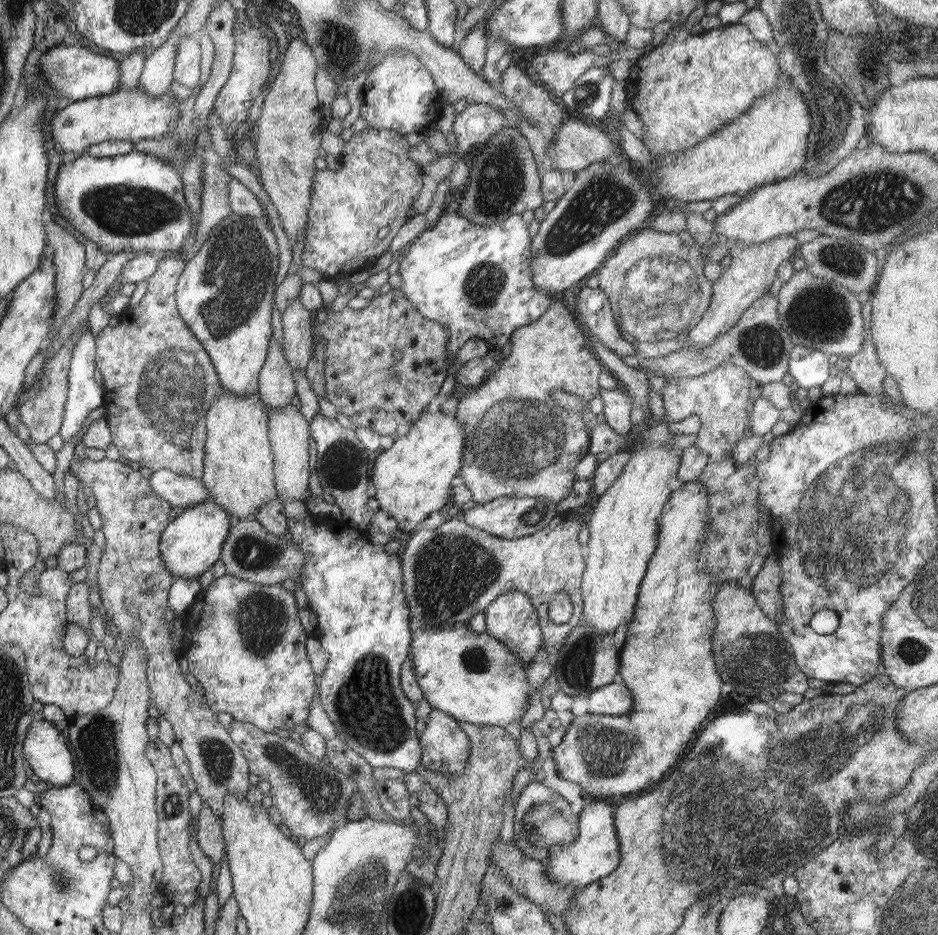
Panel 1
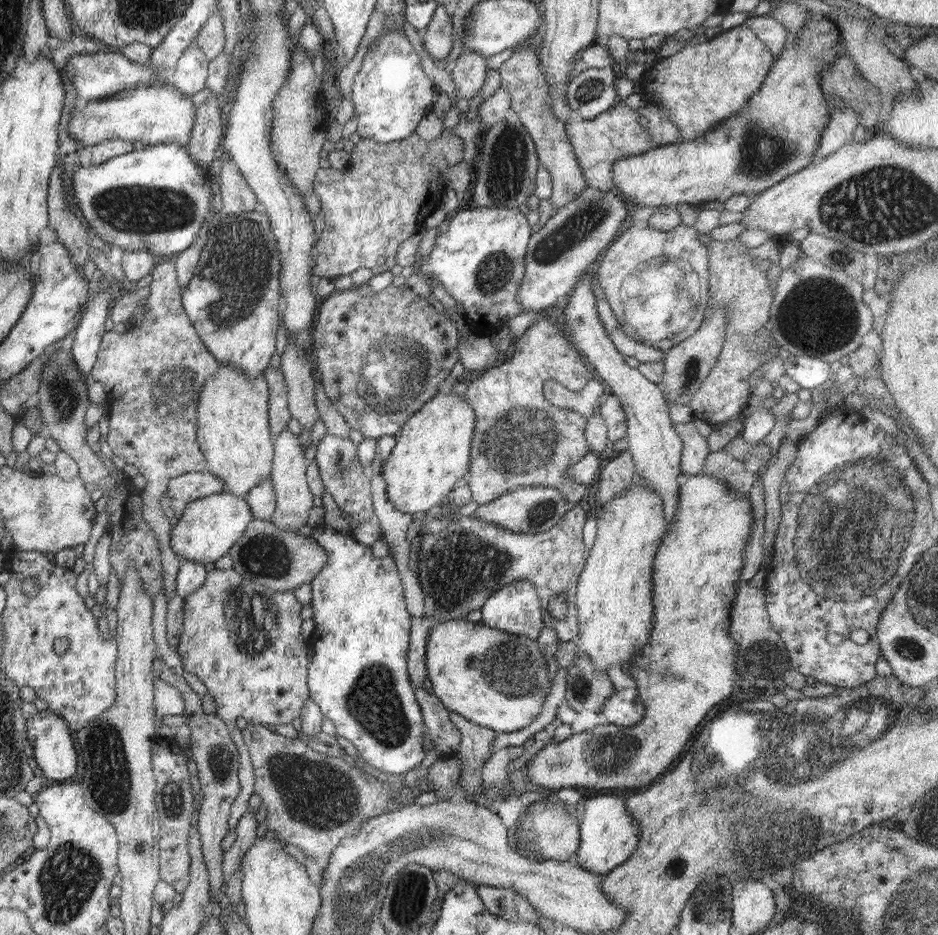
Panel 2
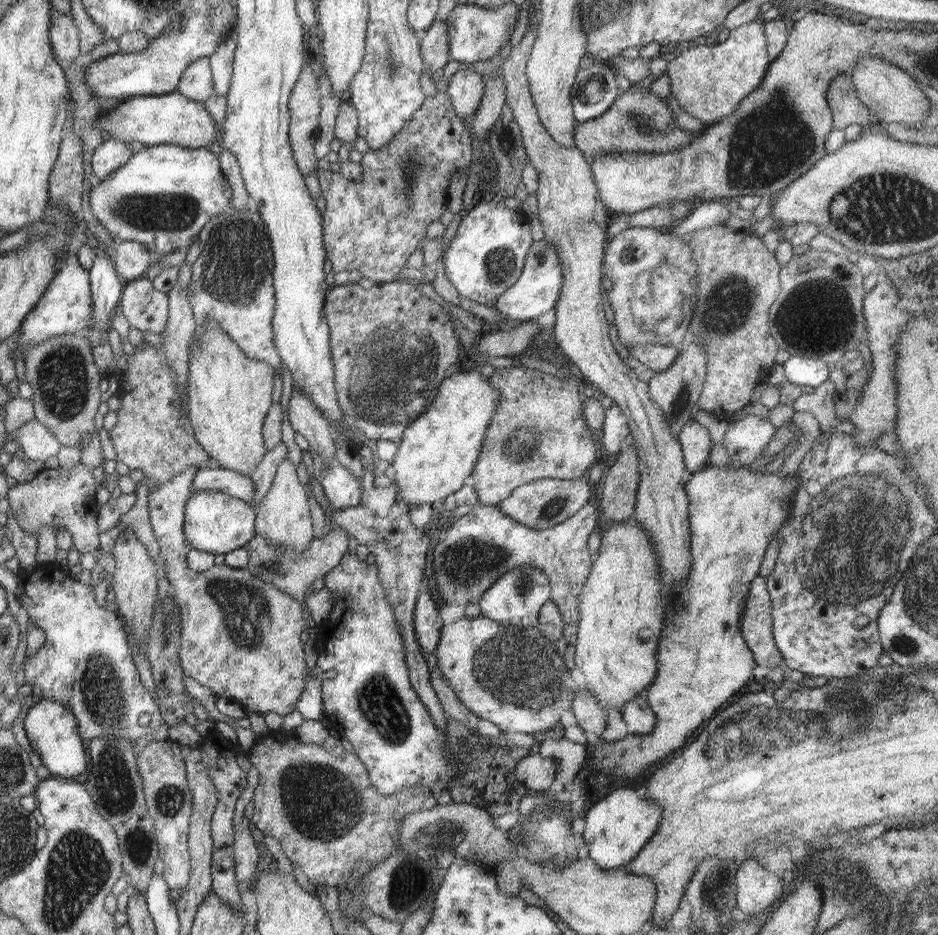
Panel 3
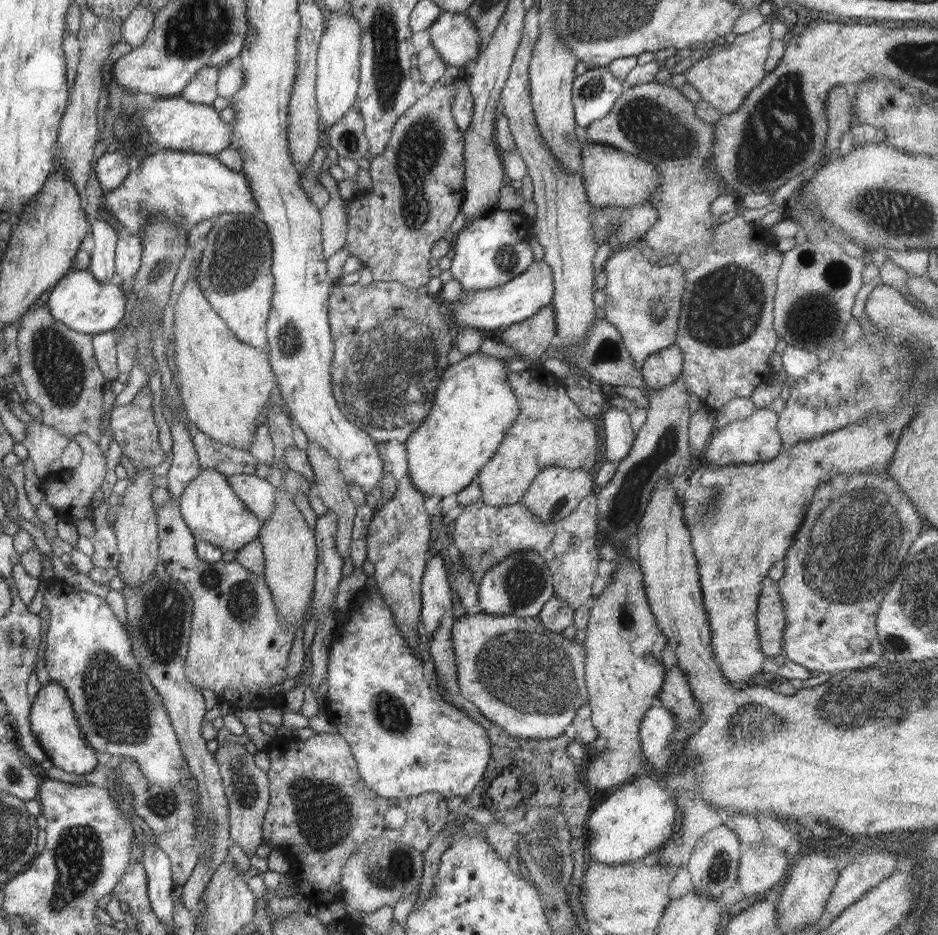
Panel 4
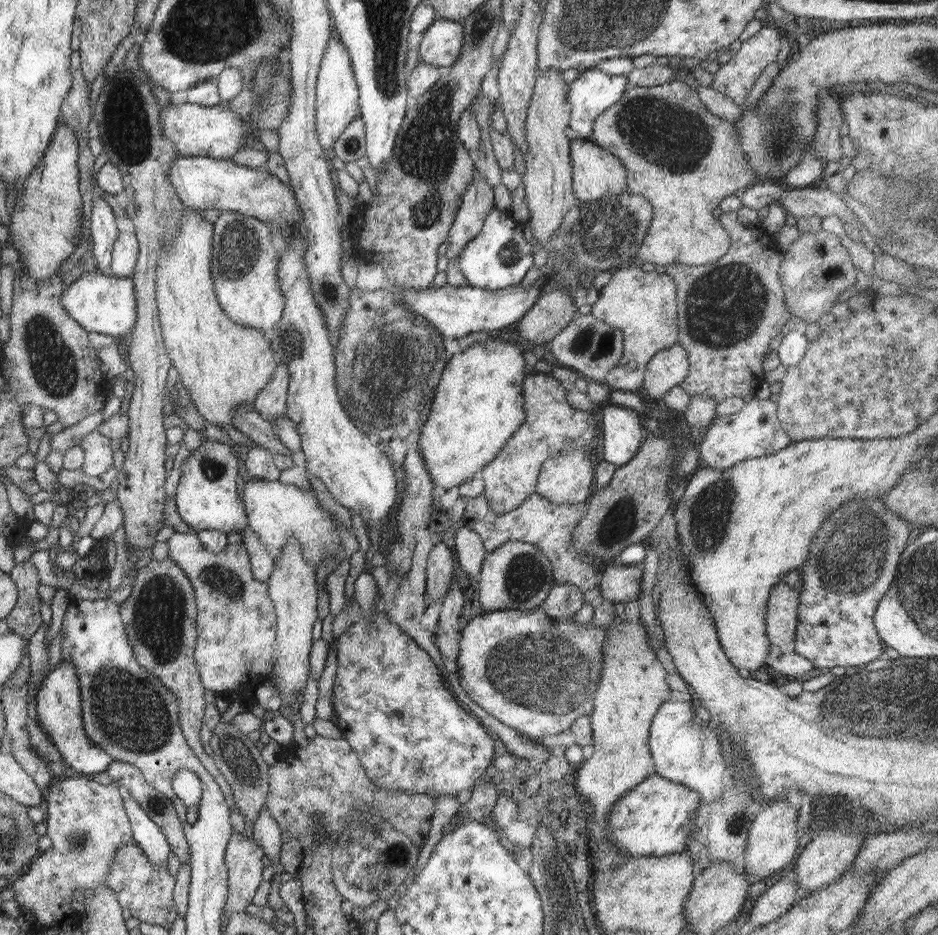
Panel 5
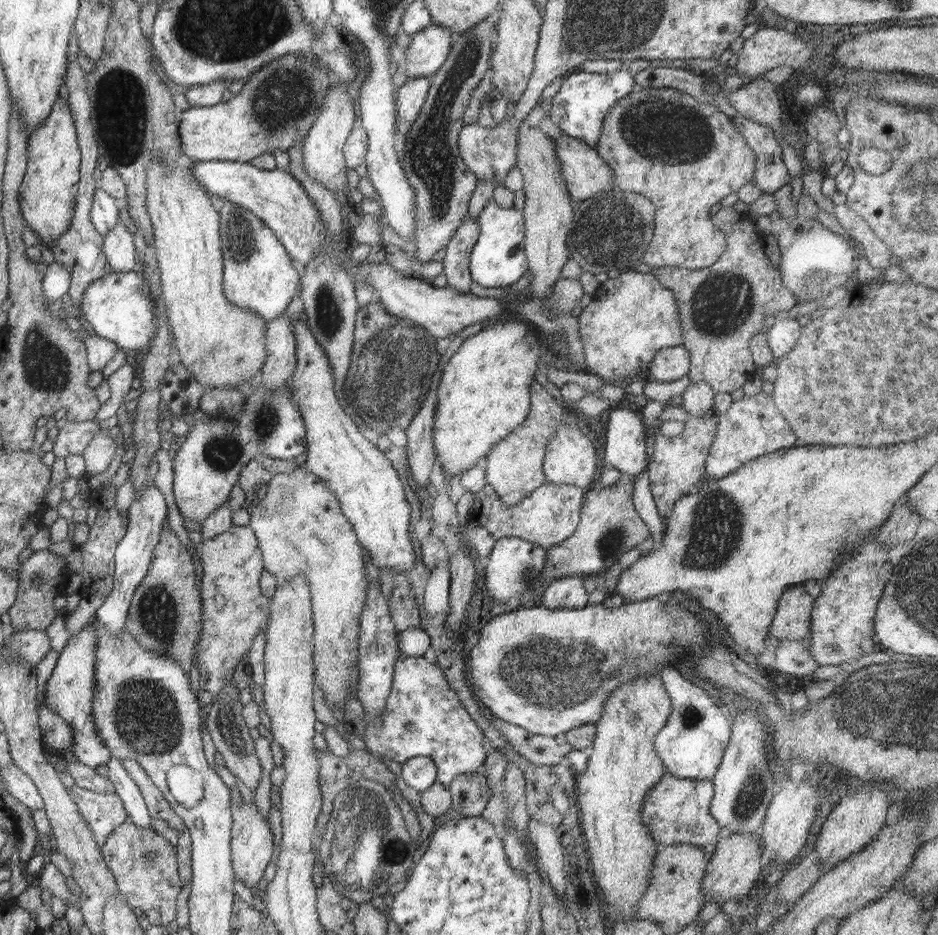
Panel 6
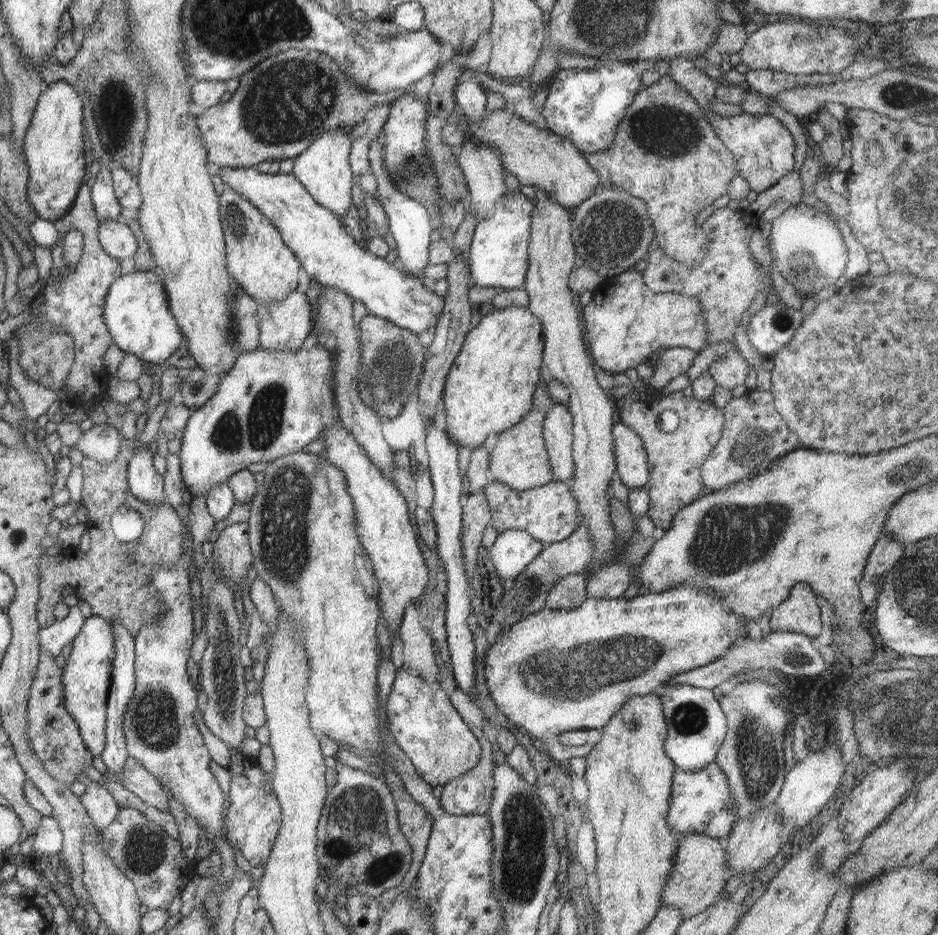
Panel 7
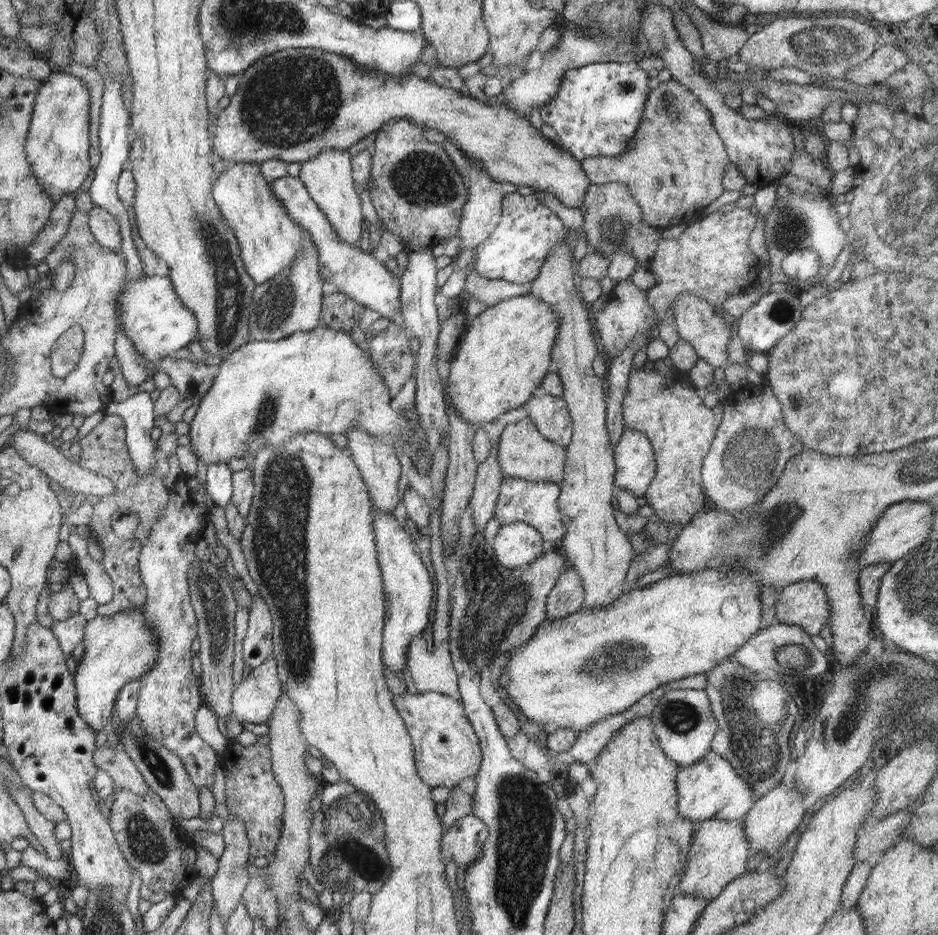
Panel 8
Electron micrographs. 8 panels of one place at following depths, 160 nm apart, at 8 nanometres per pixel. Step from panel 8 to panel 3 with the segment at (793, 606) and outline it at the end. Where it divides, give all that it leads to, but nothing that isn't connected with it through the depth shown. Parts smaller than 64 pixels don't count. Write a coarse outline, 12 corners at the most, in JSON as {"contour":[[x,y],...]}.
{"contour":[[765,578],[750,582],[740,632],[758,666],[785,662]]}

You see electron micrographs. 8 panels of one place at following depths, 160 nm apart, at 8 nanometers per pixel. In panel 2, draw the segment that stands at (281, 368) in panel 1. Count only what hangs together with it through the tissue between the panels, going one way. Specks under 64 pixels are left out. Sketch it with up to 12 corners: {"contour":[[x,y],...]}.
{"contour":[[271,365],[269,421],[274,436],[287,428],[291,412],[284,375]]}

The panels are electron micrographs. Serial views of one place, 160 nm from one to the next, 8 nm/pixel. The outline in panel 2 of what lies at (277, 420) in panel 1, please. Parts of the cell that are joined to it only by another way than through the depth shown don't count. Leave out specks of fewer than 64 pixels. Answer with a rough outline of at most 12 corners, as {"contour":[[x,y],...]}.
{"contour":[[288,428],[273,437],[270,522],[282,531],[306,526],[314,495],[308,460]]}

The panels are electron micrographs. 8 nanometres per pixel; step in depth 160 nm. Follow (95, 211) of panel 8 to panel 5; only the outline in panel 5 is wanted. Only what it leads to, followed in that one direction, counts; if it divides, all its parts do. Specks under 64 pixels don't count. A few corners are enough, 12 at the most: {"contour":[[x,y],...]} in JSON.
{"contour":[[120,234],[112,247],[110,274],[131,277],[138,260],[134,234]]}

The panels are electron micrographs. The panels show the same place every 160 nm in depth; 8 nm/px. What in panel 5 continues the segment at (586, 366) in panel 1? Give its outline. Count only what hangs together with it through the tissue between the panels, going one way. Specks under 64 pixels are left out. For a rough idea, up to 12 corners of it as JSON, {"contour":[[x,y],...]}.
{"contour":[[552,372],[526,374],[525,421],[479,473],[498,514],[535,493],[544,461],[596,436]]}

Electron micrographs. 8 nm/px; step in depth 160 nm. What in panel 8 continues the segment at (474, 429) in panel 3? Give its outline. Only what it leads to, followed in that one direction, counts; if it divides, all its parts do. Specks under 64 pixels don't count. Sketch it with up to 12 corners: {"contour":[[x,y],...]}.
{"contour":[[531,293],[466,323],[446,390],[475,427],[552,370],[557,314]]}

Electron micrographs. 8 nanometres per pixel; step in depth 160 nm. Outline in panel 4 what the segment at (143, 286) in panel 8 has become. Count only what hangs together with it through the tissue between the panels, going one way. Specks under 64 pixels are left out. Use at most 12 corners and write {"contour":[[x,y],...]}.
{"contour":[[73,268],[45,304],[84,334],[115,328],[127,312],[119,280]]}

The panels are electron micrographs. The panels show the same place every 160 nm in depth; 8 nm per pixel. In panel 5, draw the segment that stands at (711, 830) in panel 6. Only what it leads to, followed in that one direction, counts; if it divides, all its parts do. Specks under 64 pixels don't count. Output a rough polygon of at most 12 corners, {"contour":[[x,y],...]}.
{"contour":[[651,774],[612,805],[608,842],[683,852],[699,792]]}

